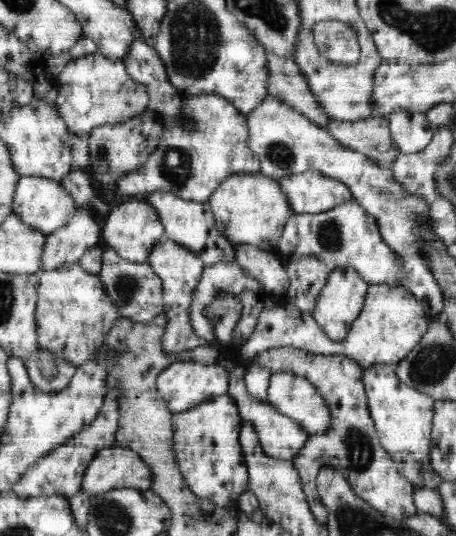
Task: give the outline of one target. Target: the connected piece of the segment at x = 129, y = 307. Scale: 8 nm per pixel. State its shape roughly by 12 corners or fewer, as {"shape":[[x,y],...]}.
{"shape":[[103,246],[98,276],[121,317],[163,315],[162,281],[148,263]]}

